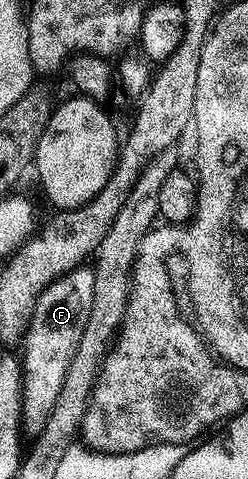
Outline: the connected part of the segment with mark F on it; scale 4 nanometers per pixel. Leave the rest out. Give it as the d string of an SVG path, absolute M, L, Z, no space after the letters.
M80 267L61 275L49 283L49 287L37 299L37 307L33 307L27 333L21 342L21 429L24 434L42 433L45 419L49 419L53 411L53 403L57 403L57 395L61 395L69 363L73 363L85 323L89 323L94 274L94 268Z

